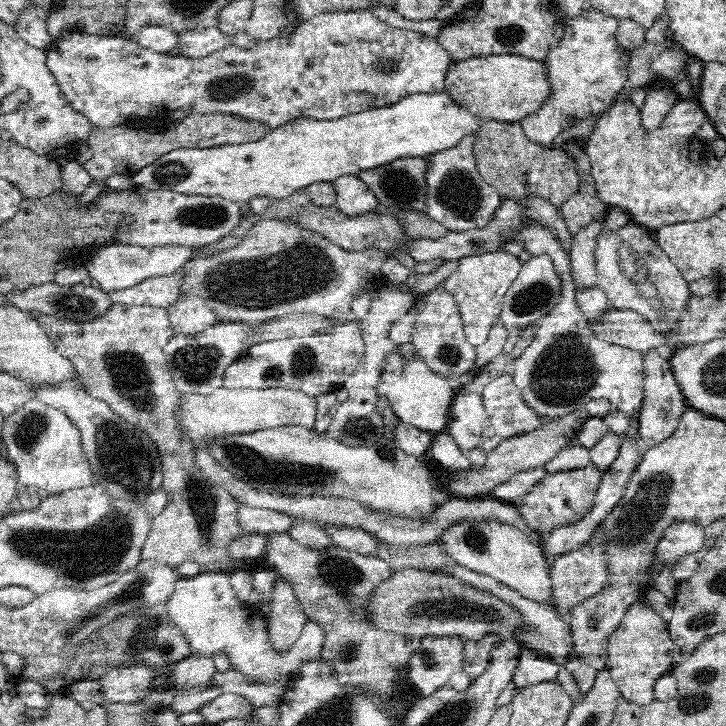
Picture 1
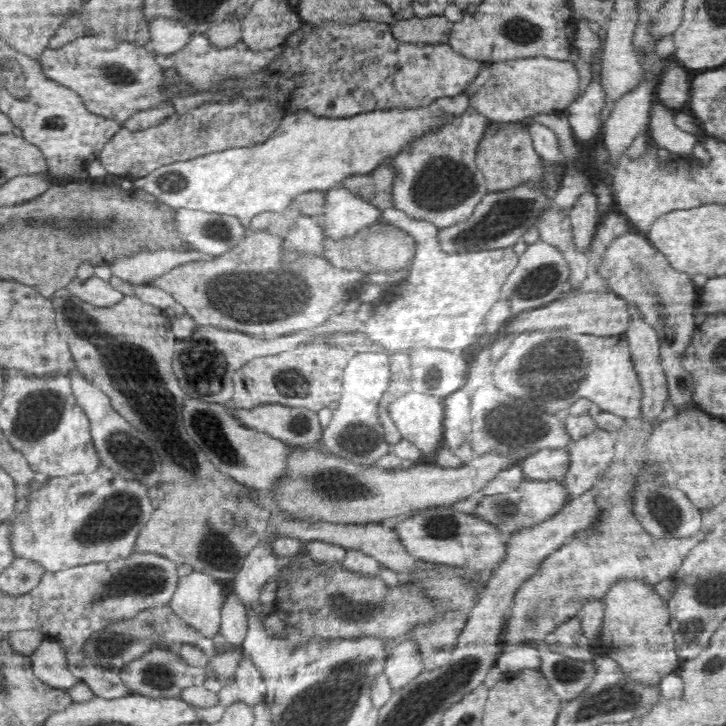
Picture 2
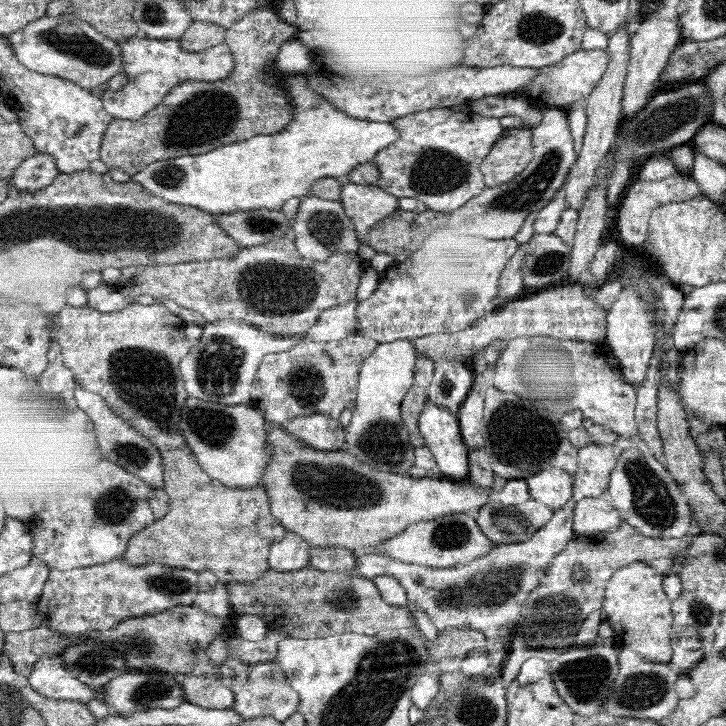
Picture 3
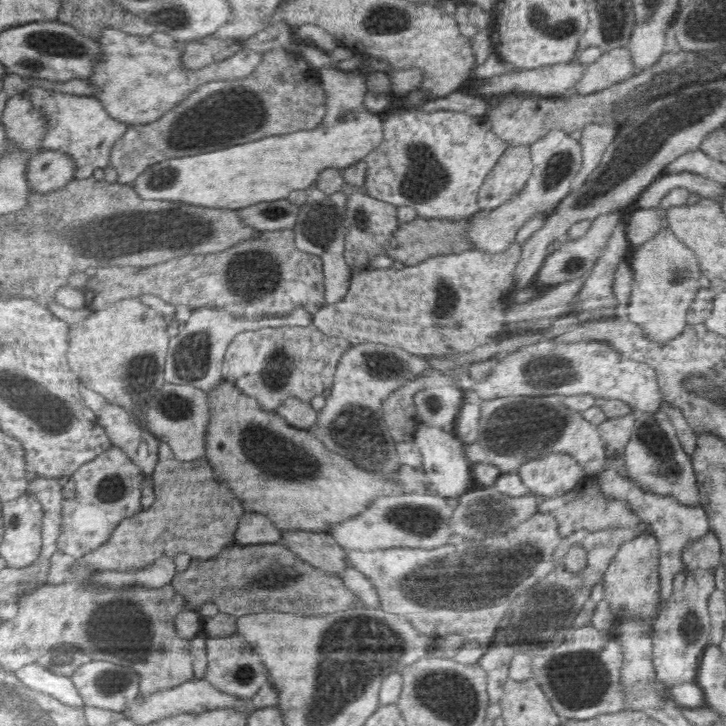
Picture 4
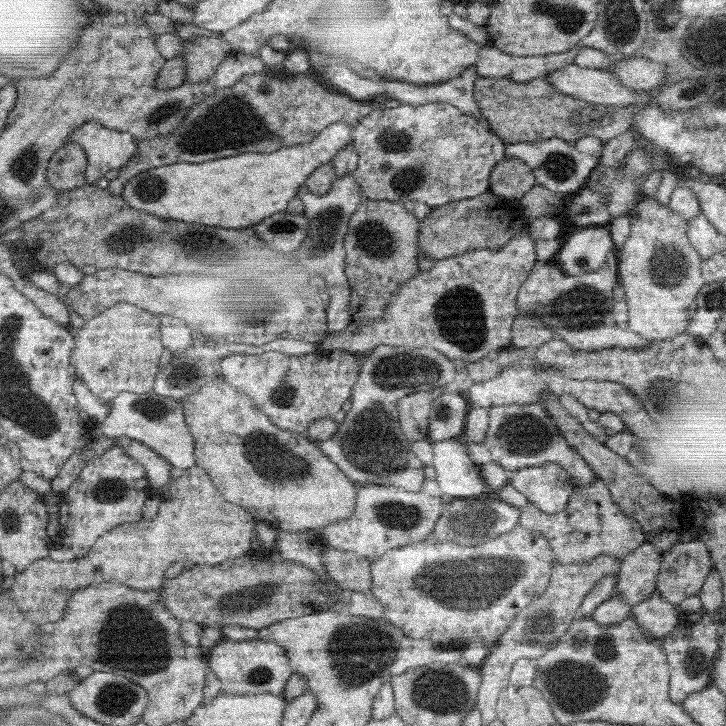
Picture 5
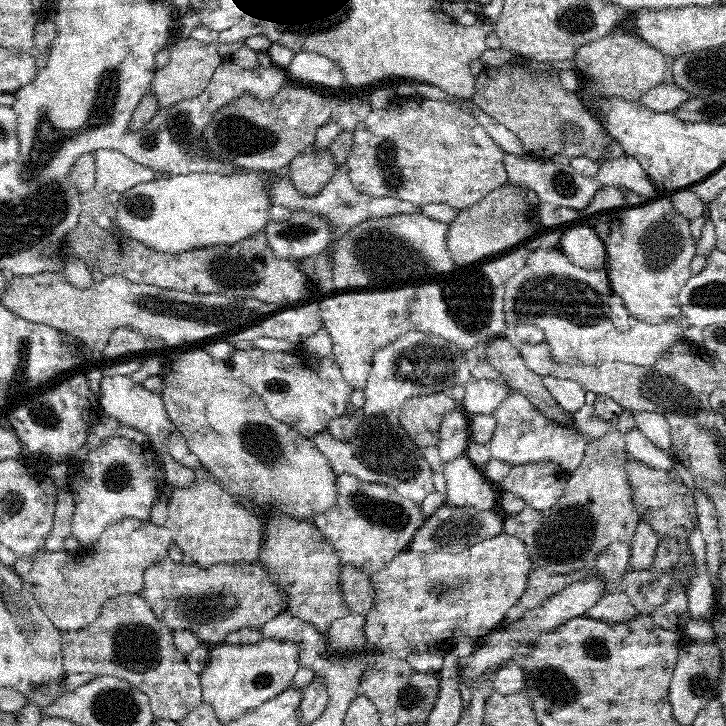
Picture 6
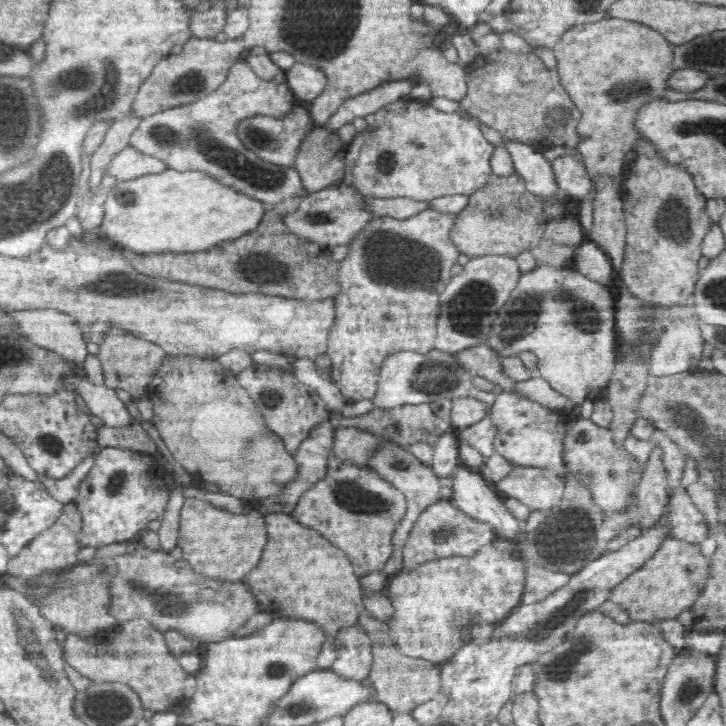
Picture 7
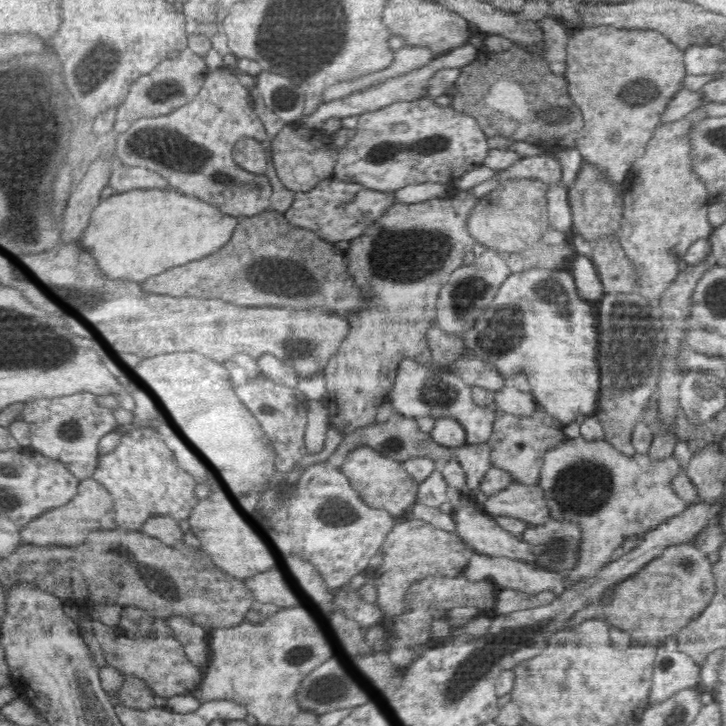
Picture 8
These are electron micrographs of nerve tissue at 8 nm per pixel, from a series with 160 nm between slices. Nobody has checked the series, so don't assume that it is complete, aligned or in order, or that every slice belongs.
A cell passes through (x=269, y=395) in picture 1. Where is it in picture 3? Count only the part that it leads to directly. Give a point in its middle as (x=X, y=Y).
(x=319, y=431)

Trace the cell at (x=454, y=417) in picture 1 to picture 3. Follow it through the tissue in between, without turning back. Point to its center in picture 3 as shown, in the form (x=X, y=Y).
(x=470, y=418)

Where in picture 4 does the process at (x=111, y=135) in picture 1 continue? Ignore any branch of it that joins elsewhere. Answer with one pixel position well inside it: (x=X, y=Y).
(x=222, y=115)

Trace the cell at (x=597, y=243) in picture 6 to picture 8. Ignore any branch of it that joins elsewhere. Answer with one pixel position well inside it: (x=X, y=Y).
(x=589, y=284)

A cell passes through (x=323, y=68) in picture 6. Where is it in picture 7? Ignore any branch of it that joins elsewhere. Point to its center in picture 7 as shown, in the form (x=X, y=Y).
(x=307, y=83)

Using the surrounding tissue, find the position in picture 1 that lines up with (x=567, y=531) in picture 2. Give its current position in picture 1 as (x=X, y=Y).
(x=579, y=536)

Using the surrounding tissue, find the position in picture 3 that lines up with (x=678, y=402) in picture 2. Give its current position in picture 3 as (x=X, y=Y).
(x=665, y=416)

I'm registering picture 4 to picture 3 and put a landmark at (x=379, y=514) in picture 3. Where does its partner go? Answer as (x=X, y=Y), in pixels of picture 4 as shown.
(x=349, y=499)

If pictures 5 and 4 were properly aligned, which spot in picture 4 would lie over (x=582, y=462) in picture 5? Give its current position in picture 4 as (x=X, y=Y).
(x=583, y=445)

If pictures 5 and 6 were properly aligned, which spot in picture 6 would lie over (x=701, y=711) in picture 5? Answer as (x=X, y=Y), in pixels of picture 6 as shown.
(x=708, y=719)

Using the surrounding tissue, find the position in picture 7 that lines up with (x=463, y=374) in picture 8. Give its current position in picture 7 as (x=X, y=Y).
(x=467, y=368)

